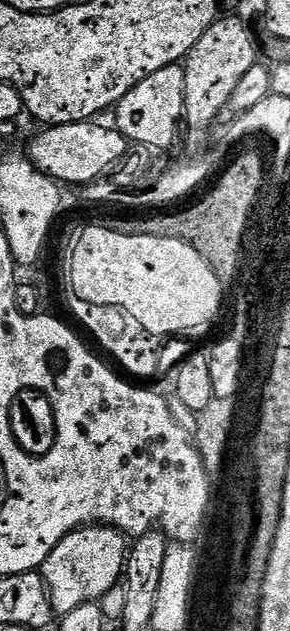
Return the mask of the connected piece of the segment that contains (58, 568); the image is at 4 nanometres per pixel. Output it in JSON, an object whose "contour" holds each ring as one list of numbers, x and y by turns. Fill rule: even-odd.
{"contour":[[93,523,63,537,42,566,53,614,63,615,74,611,74,607,99,602,99,597,106,596,115,585,117,588,124,576,125,556,125,534,106,525]]}

